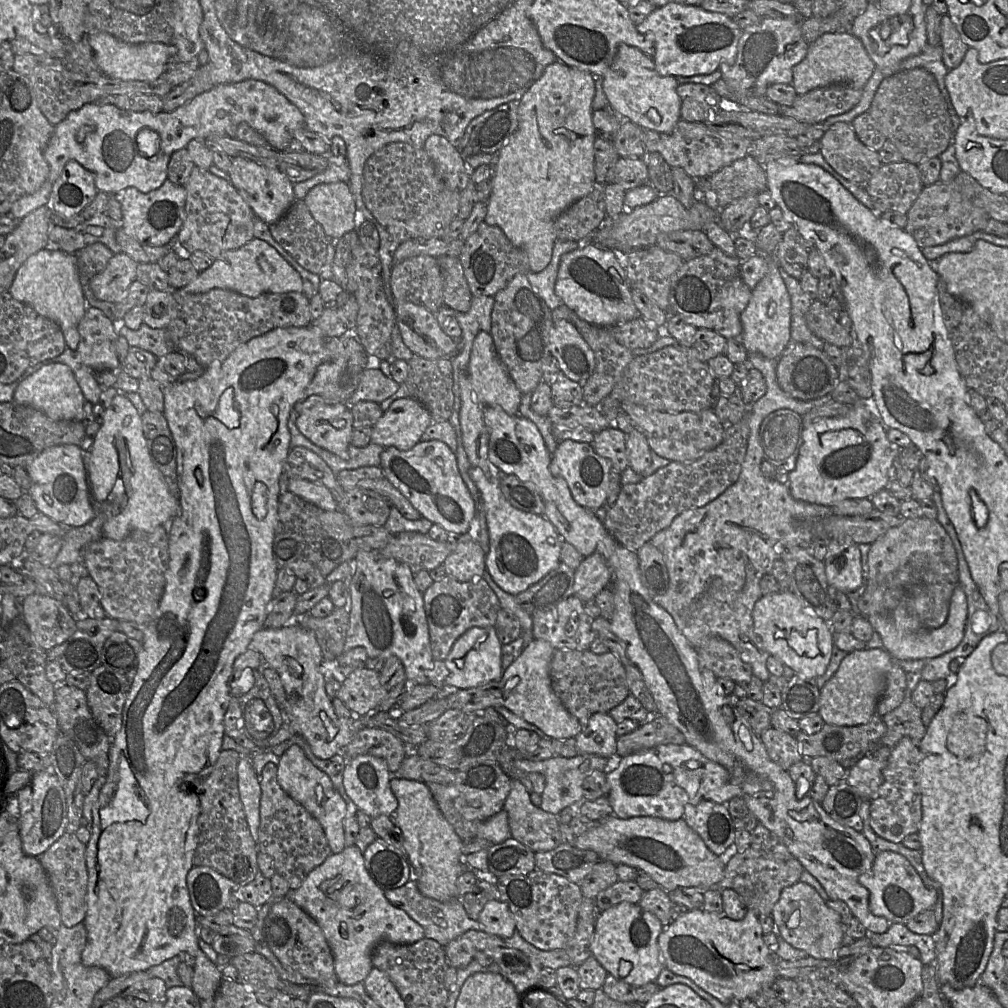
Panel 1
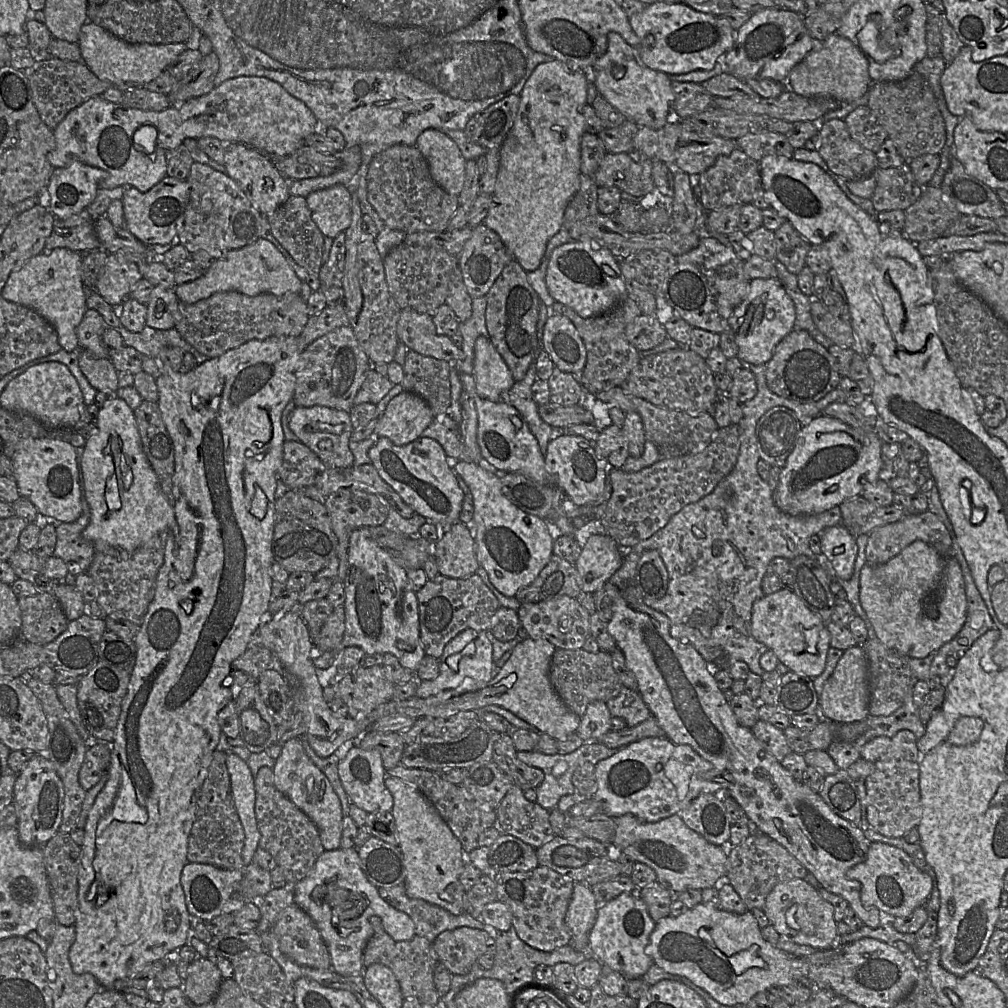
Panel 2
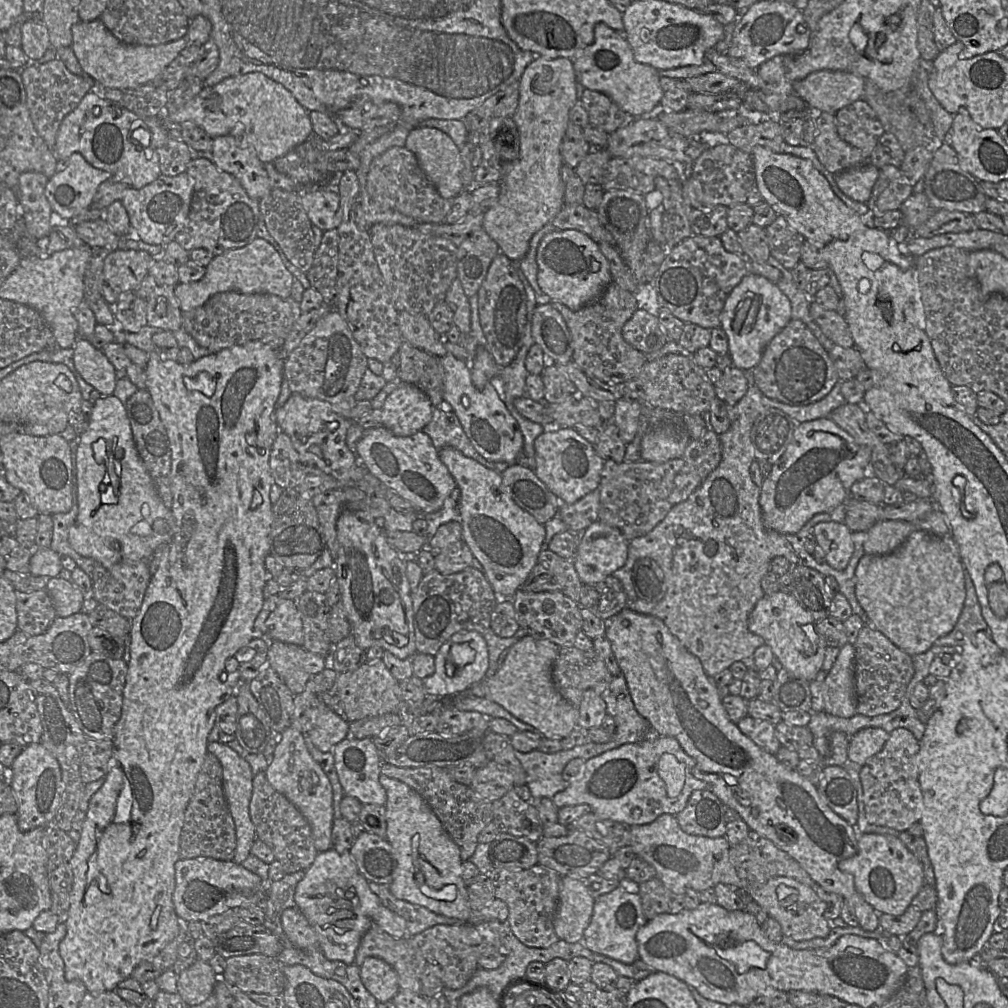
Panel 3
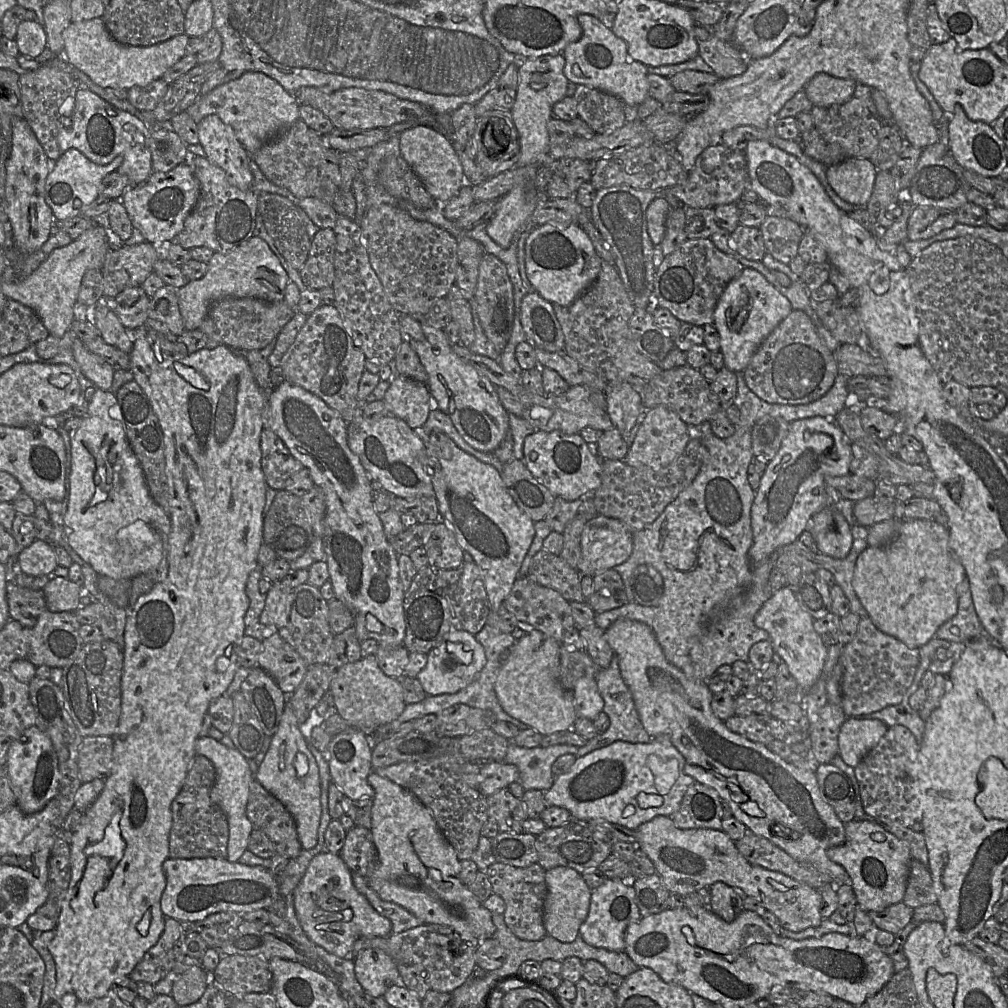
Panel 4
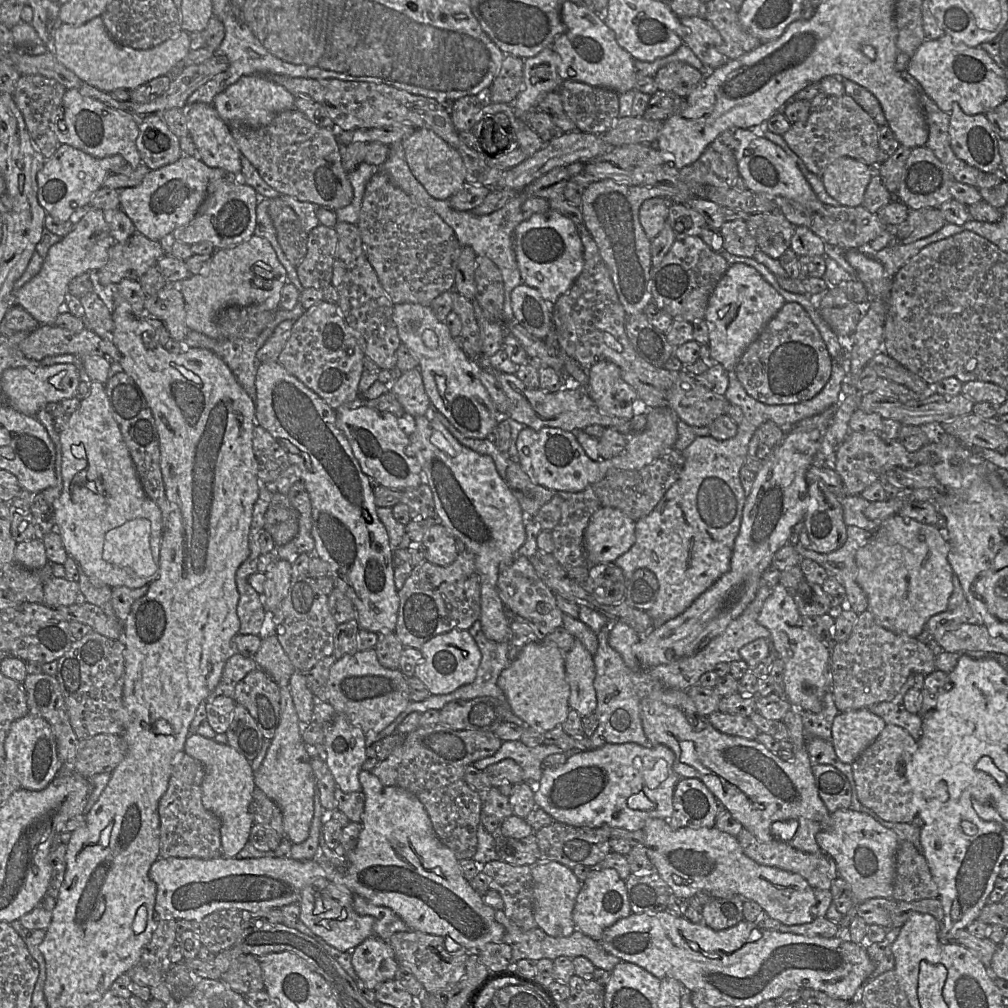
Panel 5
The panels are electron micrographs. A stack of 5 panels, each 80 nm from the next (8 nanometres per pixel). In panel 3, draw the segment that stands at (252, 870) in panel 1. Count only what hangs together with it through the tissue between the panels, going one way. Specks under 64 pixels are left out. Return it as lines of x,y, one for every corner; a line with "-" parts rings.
207,753
197,776
191,799
185,809
180,834
181,859
212,858
233,861
236,851
236,830
223,792
223,769
220,761

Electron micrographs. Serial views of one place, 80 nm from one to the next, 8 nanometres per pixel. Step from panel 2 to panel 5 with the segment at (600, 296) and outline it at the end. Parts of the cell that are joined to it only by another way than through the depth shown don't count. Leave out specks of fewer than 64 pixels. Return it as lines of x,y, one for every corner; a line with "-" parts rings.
552,209
545,214
533,214
519,223
513,233
513,248
522,282
537,289
551,304
568,292
584,267
583,244
576,225

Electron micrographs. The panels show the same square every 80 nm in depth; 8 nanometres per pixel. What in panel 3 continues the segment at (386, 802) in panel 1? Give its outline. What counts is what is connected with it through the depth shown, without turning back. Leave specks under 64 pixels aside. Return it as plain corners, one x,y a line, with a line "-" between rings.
345,738
332,749
335,769
345,795
356,798
362,804
385,806
387,792
379,781
382,759
372,738

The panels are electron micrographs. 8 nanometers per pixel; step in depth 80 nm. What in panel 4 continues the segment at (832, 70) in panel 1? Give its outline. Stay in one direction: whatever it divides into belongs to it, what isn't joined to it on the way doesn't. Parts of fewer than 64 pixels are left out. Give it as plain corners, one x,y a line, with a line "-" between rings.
818,73
807,82
804,91
814,106
829,108
834,104
842,104
854,96
857,82

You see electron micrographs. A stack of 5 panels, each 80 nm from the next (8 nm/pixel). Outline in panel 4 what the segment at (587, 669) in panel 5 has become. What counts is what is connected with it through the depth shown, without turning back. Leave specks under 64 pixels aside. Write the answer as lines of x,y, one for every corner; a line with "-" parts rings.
583,676
577,680
572,690
577,717
584,717
593,721
604,708
595,676

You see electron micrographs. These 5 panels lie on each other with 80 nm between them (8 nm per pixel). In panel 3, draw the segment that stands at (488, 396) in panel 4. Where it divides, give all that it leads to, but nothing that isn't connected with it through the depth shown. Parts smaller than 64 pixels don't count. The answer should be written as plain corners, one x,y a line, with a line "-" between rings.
447,354
440,358
444,371
444,399
458,417
463,430
478,453
491,462
506,462
509,465
522,458
523,435
516,419
511,415
499,388
499,378
491,380
479,390
471,379
471,367

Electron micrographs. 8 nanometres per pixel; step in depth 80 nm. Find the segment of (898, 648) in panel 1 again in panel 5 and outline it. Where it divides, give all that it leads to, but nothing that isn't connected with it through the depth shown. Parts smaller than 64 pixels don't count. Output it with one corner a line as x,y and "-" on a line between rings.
898,514
881,521
869,540
856,553
857,582
867,596
868,611
877,623
895,633
917,638
926,628
930,617
945,611
954,589
954,572
948,560
949,552
947,535
935,525

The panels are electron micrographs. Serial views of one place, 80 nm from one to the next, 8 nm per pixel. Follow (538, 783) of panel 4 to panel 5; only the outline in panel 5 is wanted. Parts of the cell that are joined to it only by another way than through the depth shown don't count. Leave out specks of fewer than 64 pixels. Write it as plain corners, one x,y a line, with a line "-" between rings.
520,740
515,741
503,741
501,747
499,750
492,756
479,759
475,761
473,764
474,767
476,767
479,770
484,770
486,767
488,767
491,764
495,764
503,759
509,758
513,759
516,763
518,763
524,772
524,781
531,785
537,785
538,782
541,779
542,773
543,773
543,764
542,761
550,754
555,753
565,753
570,754
571,752
565,752
561,748
555,745
547,745
542,744
536,747
529,747
523,744

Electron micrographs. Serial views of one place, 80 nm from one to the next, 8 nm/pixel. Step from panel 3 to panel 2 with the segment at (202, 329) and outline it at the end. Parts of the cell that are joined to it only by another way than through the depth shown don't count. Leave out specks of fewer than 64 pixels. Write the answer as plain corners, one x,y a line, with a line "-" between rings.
236,291
218,292
194,304
179,304
175,329
209,359
244,343
271,337
298,337
309,320
307,303
299,294
246,296

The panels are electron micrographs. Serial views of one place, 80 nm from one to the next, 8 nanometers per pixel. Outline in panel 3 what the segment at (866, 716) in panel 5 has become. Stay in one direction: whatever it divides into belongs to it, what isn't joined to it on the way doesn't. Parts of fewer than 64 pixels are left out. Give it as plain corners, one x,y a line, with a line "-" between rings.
867,727
855,733
849,741
848,759
859,765
882,750
890,733
882,728

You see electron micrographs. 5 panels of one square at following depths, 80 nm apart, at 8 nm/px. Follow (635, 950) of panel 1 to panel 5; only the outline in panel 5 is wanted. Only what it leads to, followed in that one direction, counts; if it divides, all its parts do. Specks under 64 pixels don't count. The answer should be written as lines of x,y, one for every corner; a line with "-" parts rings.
612,868
593,869
582,882
573,909
575,929
584,935
599,941
604,931
618,920
628,917
632,913
625,880

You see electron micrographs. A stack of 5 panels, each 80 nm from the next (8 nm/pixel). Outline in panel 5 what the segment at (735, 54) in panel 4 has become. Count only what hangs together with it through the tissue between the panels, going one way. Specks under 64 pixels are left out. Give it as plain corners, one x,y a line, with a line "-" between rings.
681,17
679,36
710,70
729,61
723,54
723,39
720,33
704,18

